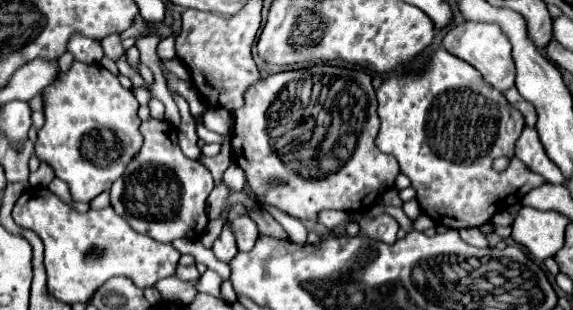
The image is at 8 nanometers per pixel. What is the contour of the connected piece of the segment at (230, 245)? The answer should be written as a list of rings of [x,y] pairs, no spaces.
[[[230,221],[224,223],[222,233],[220,233],[220,237],[214,241],[212,251],[214,251],[214,255],[216,255],[220,261],[224,261],[224,263],[228,263],[228,259],[232,259],[232,255],[238,253],[238,249],[236,249],[236,239],[234,239],[234,233],[232,233],[232,229],[230,229]]]

